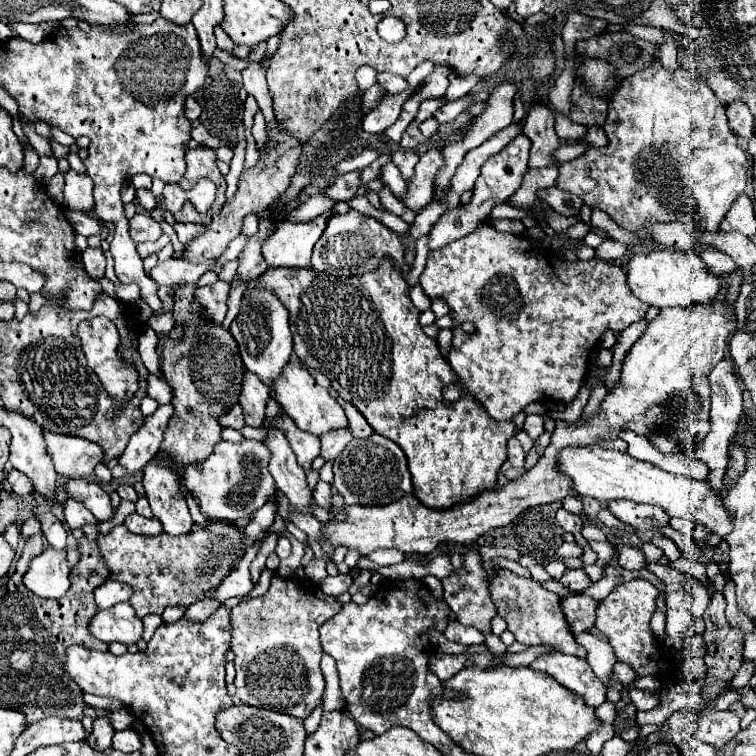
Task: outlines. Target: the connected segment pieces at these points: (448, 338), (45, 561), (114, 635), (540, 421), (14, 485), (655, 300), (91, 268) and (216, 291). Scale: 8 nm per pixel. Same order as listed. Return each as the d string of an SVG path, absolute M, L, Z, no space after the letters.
M441 330L439 336L437 336L437 344L439 344L439 350L441 350L443 356L449 354L451 342L453 342L453 332L451 332L451 330Z
M47 546L43 554L31 560L23 582L33 594L41 598L63 598L69 590L69 568L65 562L65 552Z
M129 602L115 604L115 608L101 610L91 618L89 630L103 642L121 642L125 646L137 644L143 634L143 622L135 616Z
M527 414L523 429L533 441L544 432L544 418L538 414Z
M11 470L11 472L7 474L7 482L9 482L11 492L13 492L15 496L29 496L29 494L35 494L35 486L31 484L29 476L25 476L25 474L17 472L17 470Z
M651 250L637 254L627 264L627 284L631 292L645 304L667 308L667 306L691 306L691 304L711 304L721 292L721 280L707 272L701 256L693 252L673 252L673 250Z
M87 248L85 252L81 252L81 260L85 266L87 276L91 276L93 280L101 280L105 274L105 256L101 248Z
M217 280L211 286L203 286L203 288L195 290L195 298L205 308L205 312L209 314L211 320L215 320L215 322L225 320L229 290L231 290L231 284L223 282L223 280Z

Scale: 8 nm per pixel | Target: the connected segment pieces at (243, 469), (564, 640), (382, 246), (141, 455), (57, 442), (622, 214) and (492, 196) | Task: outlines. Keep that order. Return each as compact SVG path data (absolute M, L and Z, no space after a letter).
M243 440L241 444L221 442L215 452L201 464L187 466L185 488L197 500L199 510L211 520L239 520L251 516L275 494L275 480L269 472L269 448L259 440Z
M497 570L495 578L491 580L491 596L495 600L499 616L505 618L507 628L515 634L517 642L523 642L527 646L551 644L557 648L557 652L565 652L565 654L585 658L585 650L575 642L573 632L571 632L563 612L561 612L559 594L545 590L533 578L517 576L511 570Z
M347 212L343 216L331 216L327 222L327 228L323 236L317 240L311 256L311 266L315 270L331 270L339 276L351 276L351 274L365 274L369 270L375 270L379 266L379 260L383 256L391 256L395 260L395 266L399 266L404 274L412 269L403 260L403 244L399 242L397 234L389 230L385 224L371 216L363 216L361 212Z
M159 406L153 414L145 416L143 428L139 428L135 436L131 436L125 452L119 458L119 464L125 466L129 474L145 468L145 464L157 454L171 414L173 414L171 406Z
M45 430L45 442L47 452L55 464L55 470L61 476L87 478L103 460L103 448L83 438L51 434Z
M657 60L653 68L625 78L609 102L603 130L609 144L605 148L591 148L583 156L563 162L559 166L557 186L573 192L587 206L607 212L619 228L633 232L649 244L653 244L649 230L655 222L683 222L699 232L717 232L731 204L737 196L745 194L749 170L747 152L729 128L725 106L697 74L685 68L671 74Z
M519 134L511 144L507 144L507 148L503 148L499 154L491 156L483 168L481 168L481 176L475 184L475 190L473 190L473 198L471 202L465 206L465 208L453 208L449 212L445 212L437 224L433 224L431 228L431 242L429 242L429 250L437 250L441 246L445 246L447 242L451 240L457 240L459 236L465 236L469 232L473 232L477 228L477 224L487 216L491 214L493 206L497 204L503 204L513 192L519 190L519 186L523 184L523 176L527 174L529 166L527 166L527 160L529 160L529 148L531 148L531 140L525 136L525 134Z

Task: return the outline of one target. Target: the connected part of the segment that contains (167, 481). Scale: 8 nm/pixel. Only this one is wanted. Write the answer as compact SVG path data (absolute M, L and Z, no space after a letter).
M155 458L147 464L143 486L147 500L151 504L153 516L163 524L165 534L181 536L187 534L193 526L187 502L181 494L179 476L171 470L169 460Z

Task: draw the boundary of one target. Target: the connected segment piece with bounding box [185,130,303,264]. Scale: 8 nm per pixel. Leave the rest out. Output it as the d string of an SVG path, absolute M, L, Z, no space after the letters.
M267 130L271 136L271 144L267 148L267 160L259 160L251 170L243 172L239 178L239 188L235 192L235 198L231 202L225 202L221 212L217 216L213 216L211 224L207 226L207 232L203 236L199 236L195 242L189 242L185 248L185 258L189 262L205 262L209 258L219 258L227 244L237 238L241 234L243 228L243 218L247 214L253 212L261 212L263 208L267 208L267 204L275 202L291 184L291 178L297 172L297 164L299 164L299 154L301 154L301 144L297 138L293 138L291 134L279 130L279 132L271 132Z

